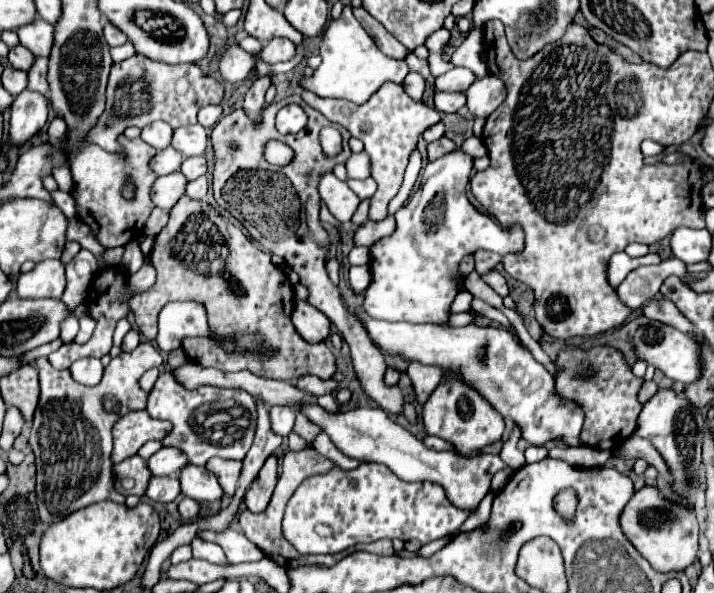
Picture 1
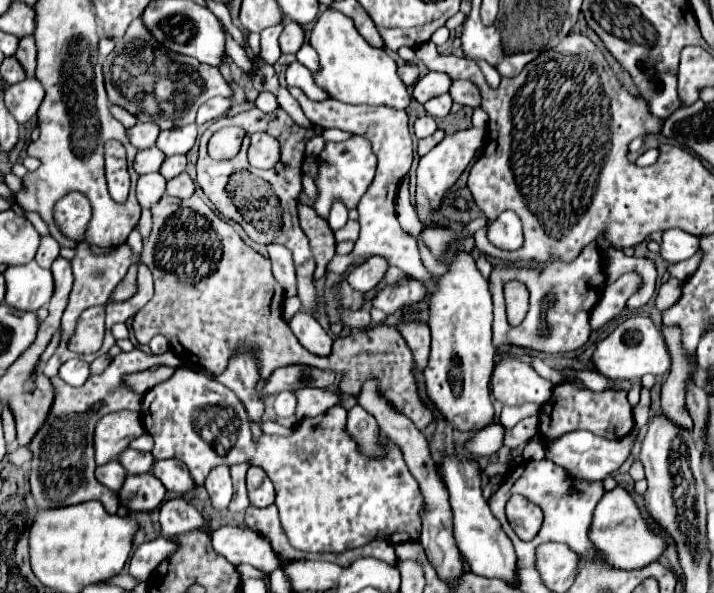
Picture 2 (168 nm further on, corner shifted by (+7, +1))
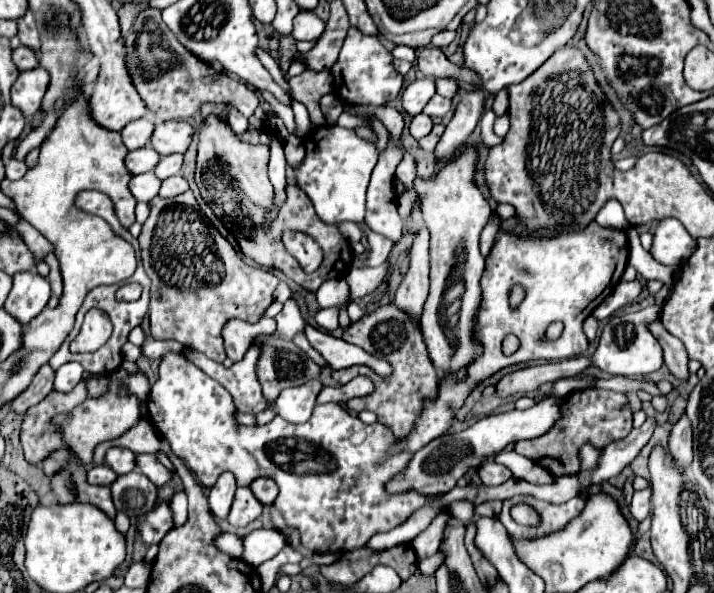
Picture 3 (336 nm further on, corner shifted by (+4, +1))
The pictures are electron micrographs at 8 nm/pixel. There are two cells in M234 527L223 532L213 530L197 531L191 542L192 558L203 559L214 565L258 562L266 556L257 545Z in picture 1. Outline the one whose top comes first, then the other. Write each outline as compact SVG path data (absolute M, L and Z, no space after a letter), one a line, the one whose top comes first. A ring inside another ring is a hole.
M234 527L224 529L223 532L213 530L197 531L195 534L203 541L208 541L219 545L227 557L228 564L242 564L246 562L258 562L266 556L257 545L254 545L250 539L245 537L244 533L236 530Z
M194 536L191 542L192 558L203 559L214 563L214 565L228 565L227 557L219 545L208 541L203 541L199 536Z

